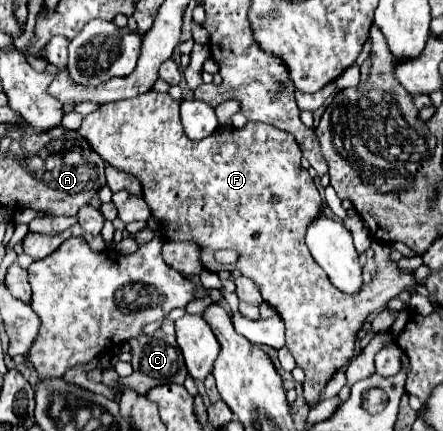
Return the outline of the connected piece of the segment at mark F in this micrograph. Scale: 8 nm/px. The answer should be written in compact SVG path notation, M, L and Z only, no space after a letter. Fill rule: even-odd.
M152 89L146 95L138 95L128 101L100 105L82 119L78 133L102 159L112 163L116 169L128 171L140 179L144 201L150 205L154 217L164 225L164 239L198 243L202 247L200 259L204 269L216 271L218 263L214 259L214 251L218 249L234 249L238 253L238 261L232 269L252 279L258 285L264 301L270 303L286 323L286 347L294 355L296 365L306 373L304 397L308 405L316 403L322 385L338 369L350 363L354 355L356 333L360 331L366 317L382 309L406 287L416 285L414 269L400 269L398 263L390 259L388 245L376 239L370 247L374 251L378 269L374 279L366 283L362 291L356 295L346 295L330 283L328 275L322 271L322 267L318 267L318 263L314 263L314 257L304 243L306 225L318 217L322 197L310 173L300 165L302 155L298 143L294 143L294 137L286 135L286 131L278 131L278 127L270 127L270 123L246 123L244 129L218 127L214 135L202 141L192 141L186 137L180 121L180 103L174 101L168 93ZM270 195L278 195L280 201L270 205Z

